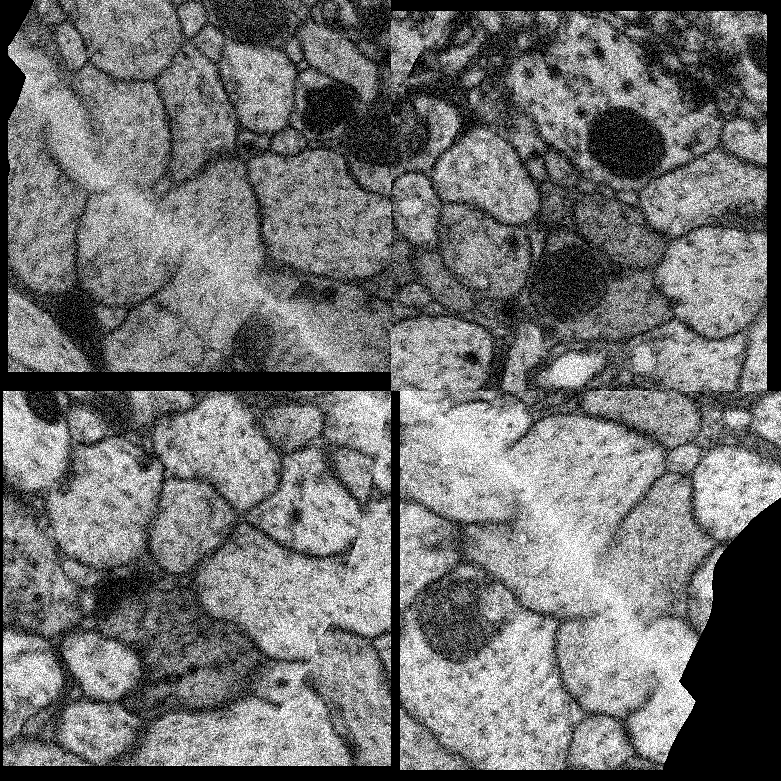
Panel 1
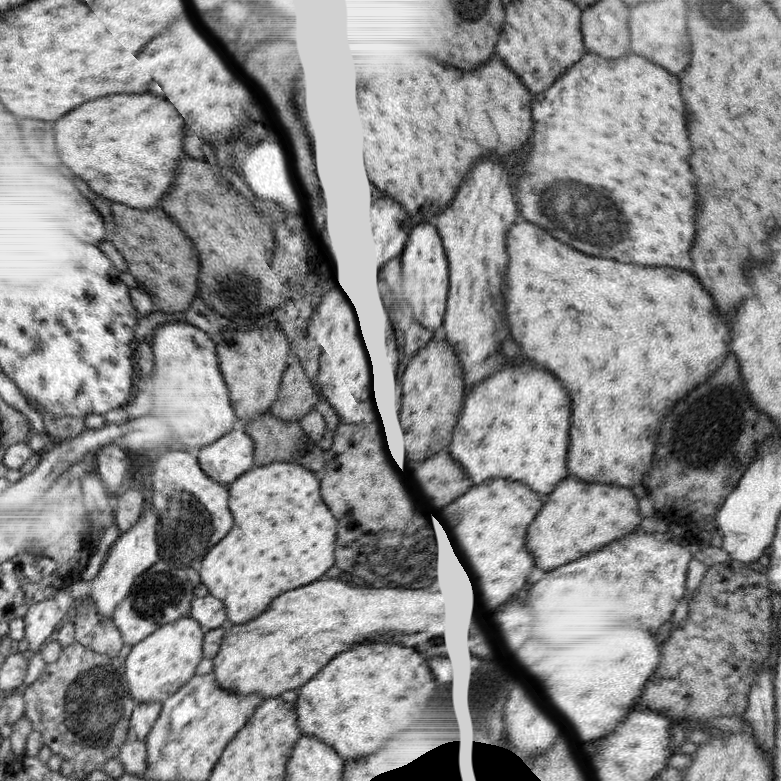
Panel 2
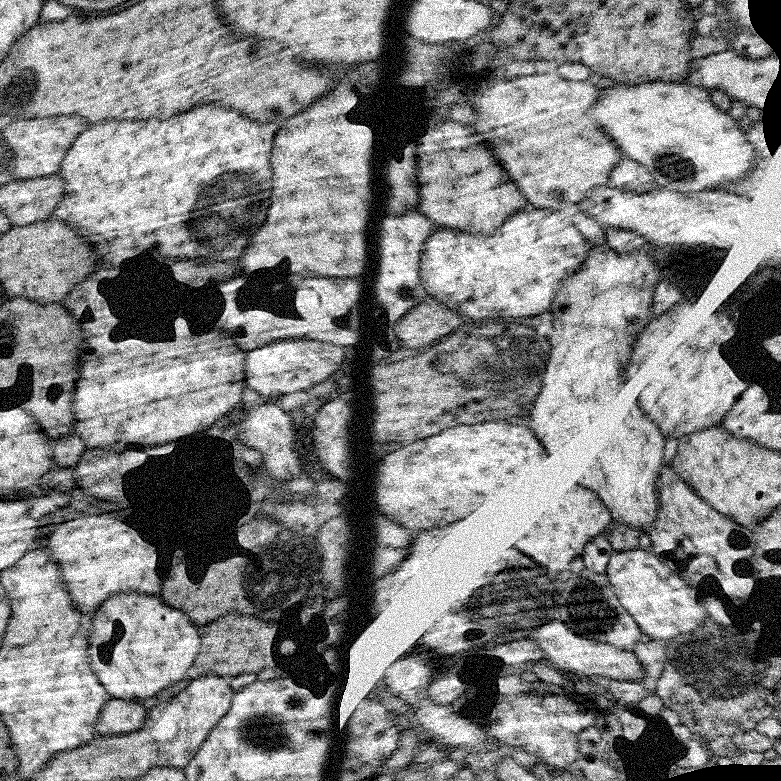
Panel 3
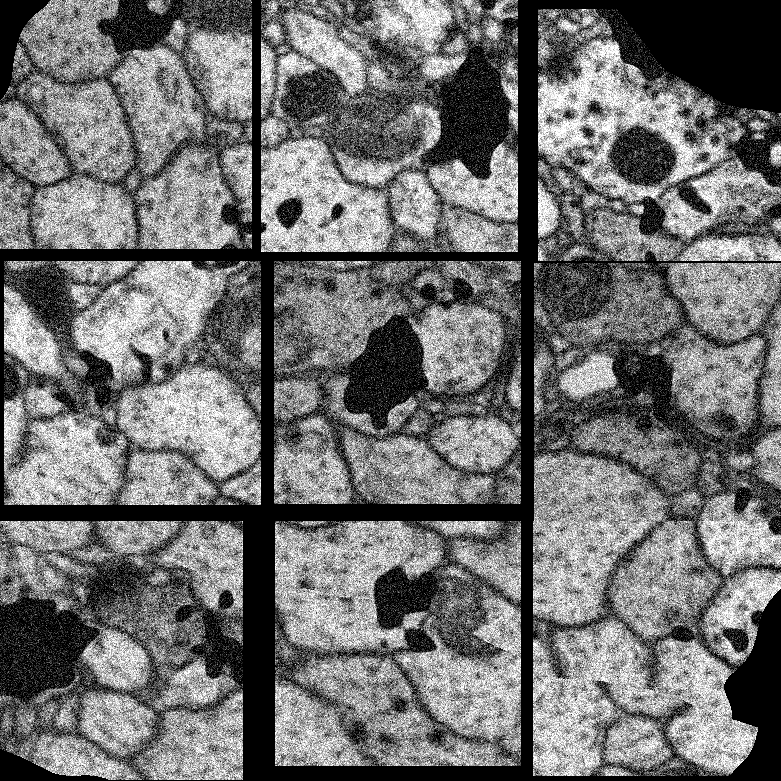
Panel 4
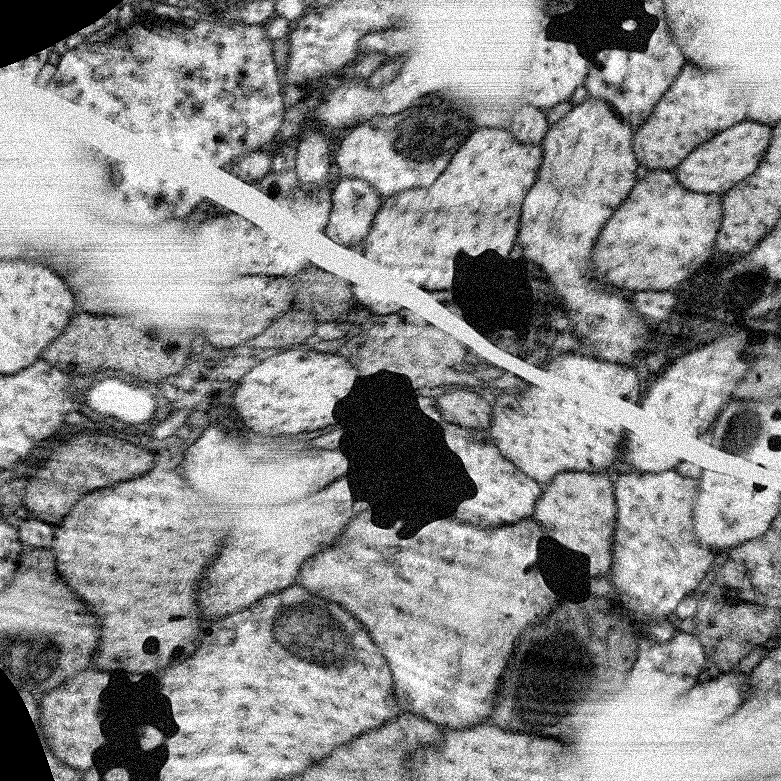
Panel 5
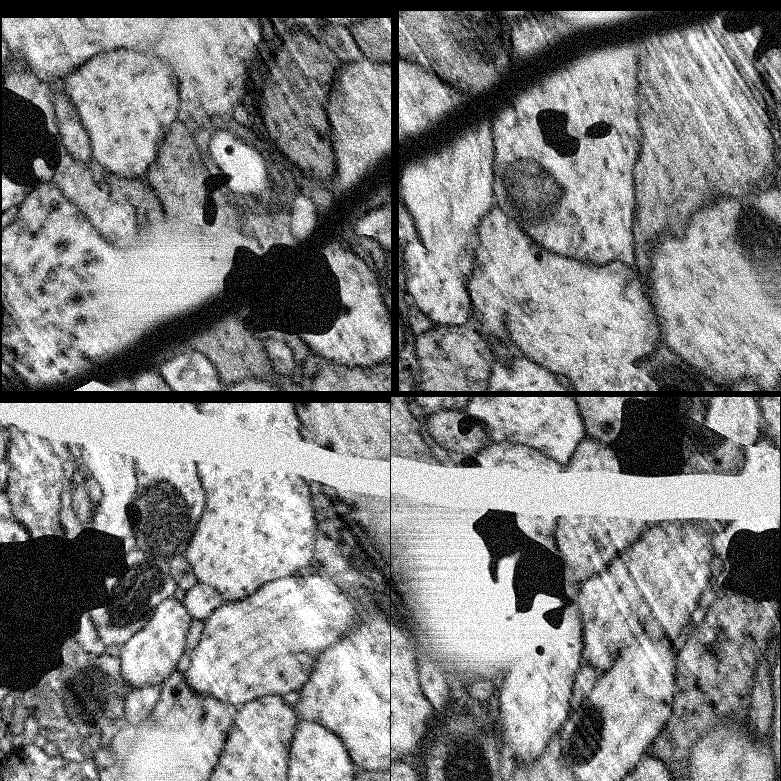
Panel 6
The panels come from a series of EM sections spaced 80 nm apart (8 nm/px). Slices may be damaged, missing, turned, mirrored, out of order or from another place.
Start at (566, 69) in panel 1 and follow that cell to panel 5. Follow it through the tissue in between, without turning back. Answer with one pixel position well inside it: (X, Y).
(164, 101)

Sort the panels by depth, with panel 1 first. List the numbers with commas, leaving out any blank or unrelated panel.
1, 4, 3, 2, 5, 6

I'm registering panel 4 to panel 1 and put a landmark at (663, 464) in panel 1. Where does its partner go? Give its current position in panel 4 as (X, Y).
(658, 512)

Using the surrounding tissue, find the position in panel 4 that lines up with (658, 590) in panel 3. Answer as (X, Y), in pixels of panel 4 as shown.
(226, 75)

